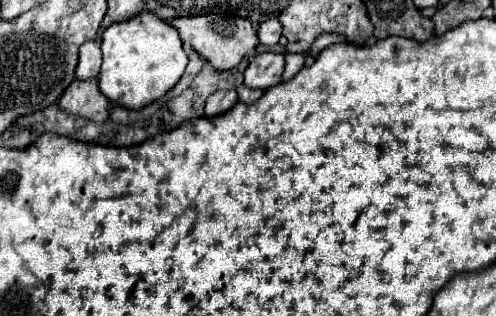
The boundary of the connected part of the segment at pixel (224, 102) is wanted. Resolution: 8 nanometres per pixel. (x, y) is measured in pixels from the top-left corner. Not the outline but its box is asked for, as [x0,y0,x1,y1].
[205,89,237,117]

